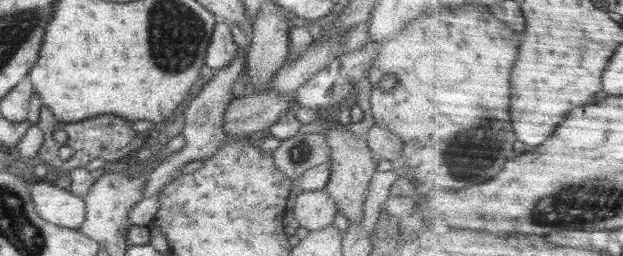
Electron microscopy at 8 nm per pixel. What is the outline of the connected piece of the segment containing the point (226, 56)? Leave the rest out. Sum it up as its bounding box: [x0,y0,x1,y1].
[205,16,238,71]

